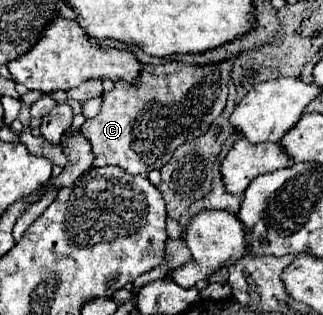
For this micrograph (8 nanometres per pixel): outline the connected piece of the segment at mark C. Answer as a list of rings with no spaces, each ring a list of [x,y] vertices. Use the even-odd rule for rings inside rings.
[[[233,60],[209,66],[183,66],[177,62],[169,62],[159,66],[145,66],[141,72],[141,82],[137,86],[117,82],[115,88],[103,96],[101,112],[95,118],[85,120],[85,130],[89,132],[95,156],[93,166],[113,164],[129,174],[145,174],[145,176],[151,170],[159,170],[165,162],[171,160],[179,144],[205,134],[211,122],[223,112],[231,68]]]

